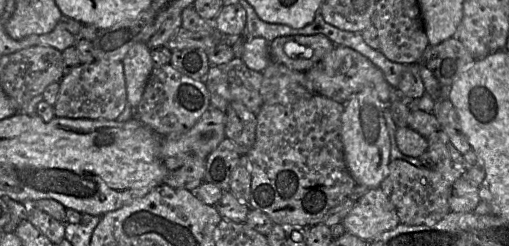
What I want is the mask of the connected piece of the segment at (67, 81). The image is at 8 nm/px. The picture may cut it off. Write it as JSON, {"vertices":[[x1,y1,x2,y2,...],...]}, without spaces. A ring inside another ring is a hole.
{"vertices":[[95,60,83,63,63,76,53,105,55,117,68,119,116,120,127,105,124,66,121,61]]}

